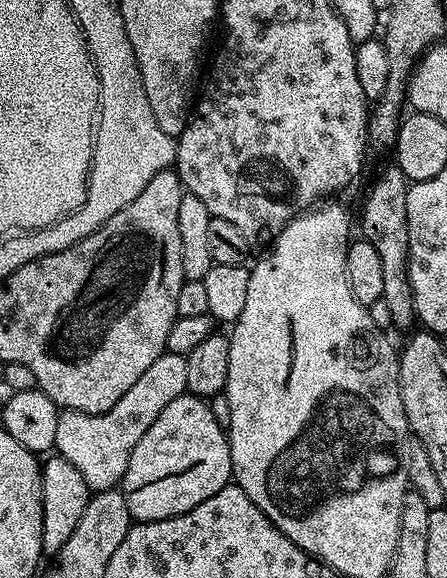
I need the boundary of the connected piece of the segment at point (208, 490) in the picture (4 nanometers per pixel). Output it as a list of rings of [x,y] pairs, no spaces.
[[[185,394],[178,398],[174,398],[174,402],[170,402],[170,406],[166,406],[166,410],[162,410],[162,414],[158,414],[158,418],[154,418],[154,426],[150,426],[150,430],[146,430],[146,434],[142,434],[142,439],[138,441],[138,446],[134,446],[134,454],[130,454],[130,466],[126,470],[126,474],[122,481],[124,505],[126,506],[129,517],[131,517],[133,521],[147,522],[149,520],[165,520],[171,516],[182,514],[194,506],[198,506],[198,502],[206,502],[206,498],[218,494],[218,490],[229,487],[232,479],[232,455],[230,454],[228,435],[225,427],[221,426],[212,415],[211,406],[207,399]]]

